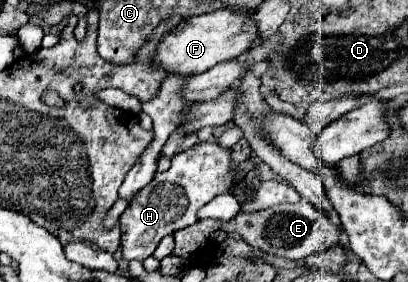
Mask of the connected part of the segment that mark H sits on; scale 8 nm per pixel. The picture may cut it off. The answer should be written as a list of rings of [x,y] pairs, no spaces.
[[[198,142],[192,148],[176,154],[172,158],[172,166],[166,172],[158,172],[146,188],[142,188],[136,194],[136,200],[128,204],[128,208],[120,216],[122,224],[122,256],[126,260],[140,260],[144,262],[148,256],[152,256],[152,248],[158,246],[158,242],[184,226],[192,226],[198,220],[198,210],[208,204],[218,194],[234,194],[242,202],[248,200],[250,190],[246,190],[238,182],[238,174],[232,168],[232,150],[226,146],[220,146],[218,142]]]

